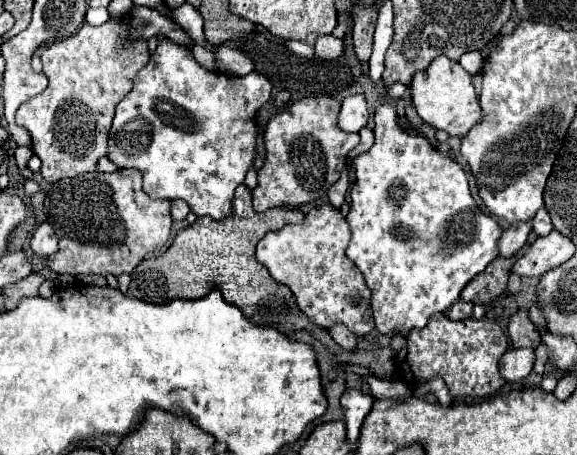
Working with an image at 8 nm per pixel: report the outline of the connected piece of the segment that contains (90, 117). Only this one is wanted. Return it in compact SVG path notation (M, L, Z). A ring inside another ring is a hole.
M126 17L110 19L100 27L84 23L76 35L40 53L48 87L18 109L16 123L28 129L32 151L42 161L40 173L48 183L94 171L96 161L106 155L114 109L132 89L148 57L146 41L126 41Z

